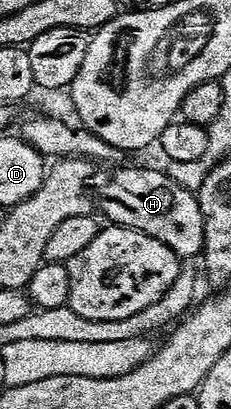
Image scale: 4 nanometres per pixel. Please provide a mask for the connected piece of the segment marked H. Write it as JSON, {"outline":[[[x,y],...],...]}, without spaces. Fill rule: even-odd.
{"outline":[[[124,166],[103,188],[97,191],[97,207],[103,210],[102,218],[108,224],[117,227],[128,227],[134,231],[145,233],[161,245],[171,249],[180,260],[187,261],[193,257],[198,258],[204,247],[204,217],[200,212],[200,203],[198,196],[184,187],[177,185],[171,179],[166,170],[163,171],[146,171],[143,167]]]}

